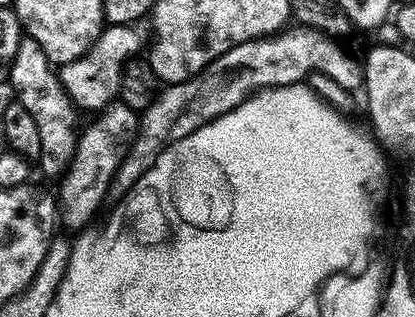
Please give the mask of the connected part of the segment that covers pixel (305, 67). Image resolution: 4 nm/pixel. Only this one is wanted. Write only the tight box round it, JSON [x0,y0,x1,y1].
[106,26,364,201]

